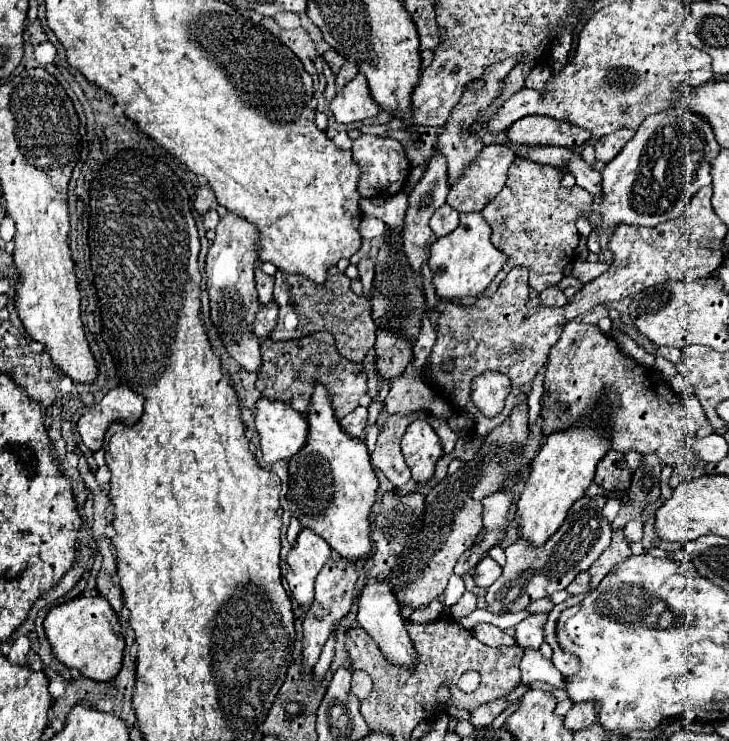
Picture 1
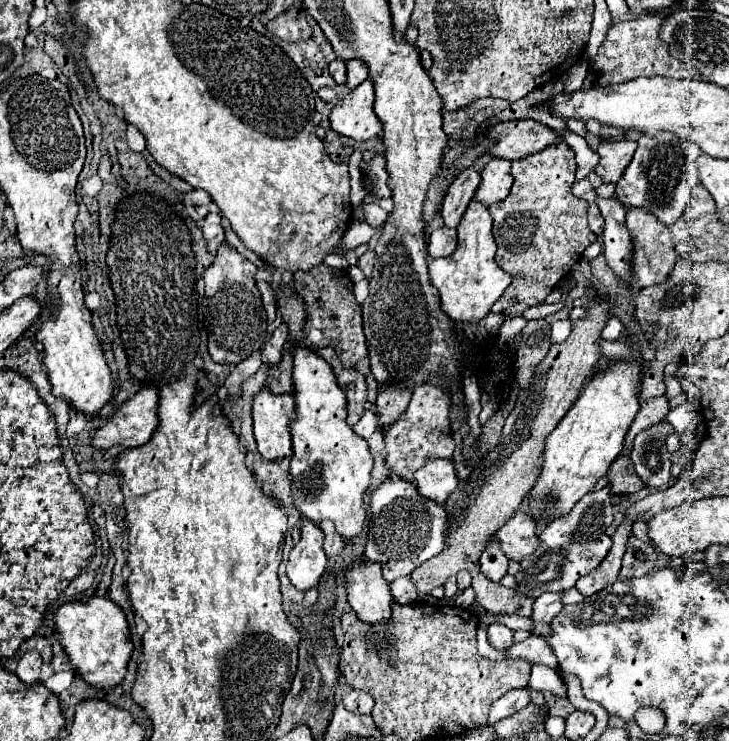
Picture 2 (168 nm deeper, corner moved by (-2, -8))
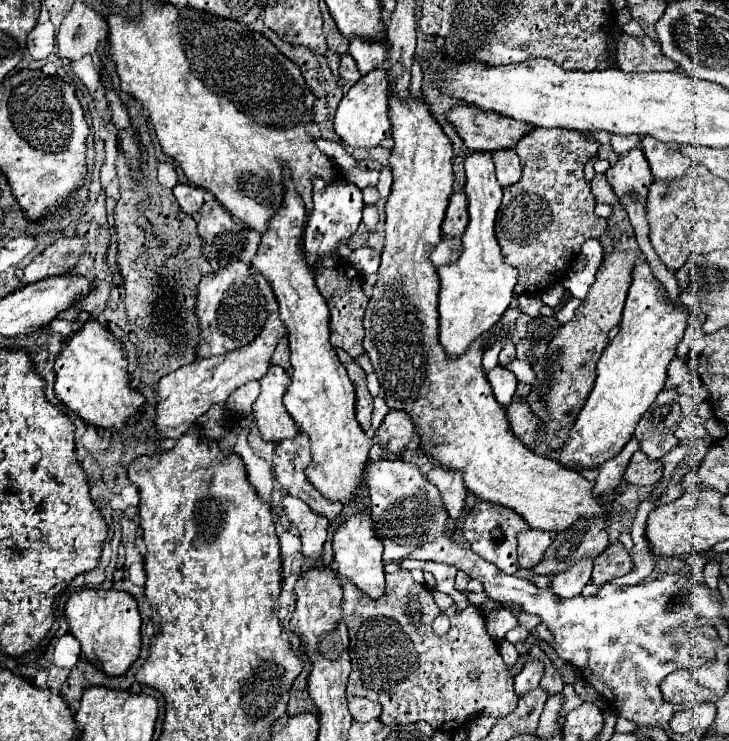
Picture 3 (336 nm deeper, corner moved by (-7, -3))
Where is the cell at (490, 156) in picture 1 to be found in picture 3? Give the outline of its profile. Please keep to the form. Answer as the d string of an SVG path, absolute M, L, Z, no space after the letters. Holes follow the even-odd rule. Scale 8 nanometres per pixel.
M515 148L493 152L493 162L497 168L497 180L501 186L515 184L521 178L521 164Z

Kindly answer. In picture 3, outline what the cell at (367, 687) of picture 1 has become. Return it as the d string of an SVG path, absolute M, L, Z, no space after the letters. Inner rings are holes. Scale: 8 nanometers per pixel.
M351 698L349 700L349 712L351 712L355 722L369 722L369 720L381 716L379 704L375 704L371 700L363 700L363 698Z

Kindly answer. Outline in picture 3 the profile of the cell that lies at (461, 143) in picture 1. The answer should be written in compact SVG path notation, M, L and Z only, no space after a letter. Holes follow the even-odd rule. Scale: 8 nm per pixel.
M455 192L451 196L441 232L443 232L445 238L459 238L459 236L463 236L463 232L467 228L467 222L469 222L469 218L467 218L467 198L465 198L463 192Z

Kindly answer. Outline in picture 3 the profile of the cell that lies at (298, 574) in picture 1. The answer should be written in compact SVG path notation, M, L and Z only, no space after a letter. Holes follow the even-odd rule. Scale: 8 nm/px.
M283 496L281 506L287 518L291 520L291 524L295 524L299 530L299 536L303 542L303 556L317 560L323 552L323 542L327 538L329 520L313 512L311 508L307 508L307 504L295 496Z

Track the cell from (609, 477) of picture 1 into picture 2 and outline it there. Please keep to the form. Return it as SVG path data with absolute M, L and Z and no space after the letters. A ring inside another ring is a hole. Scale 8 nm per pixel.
M624 453L610 465L608 483L610 483L612 493L616 495L632 495L644 487L634 471L634 463Z

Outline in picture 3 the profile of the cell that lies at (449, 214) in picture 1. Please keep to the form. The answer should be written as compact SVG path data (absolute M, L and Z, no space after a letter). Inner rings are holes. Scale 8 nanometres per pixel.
M443 238L443 240L433 248L429 260L431 260L431 264L433 264L435 268L439 268L439 266L443 266L443 264L455 262L455 260L461 256L461 250L463 250L461 238L453 238L453 240Z

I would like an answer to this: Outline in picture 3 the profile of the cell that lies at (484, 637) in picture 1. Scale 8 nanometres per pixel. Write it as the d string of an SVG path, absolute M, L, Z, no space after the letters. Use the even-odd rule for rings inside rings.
M497 608L493 610L487 618L485 618L485 624L487 624L487 632L489 636L499 642L505 638L505 634L517 626L517 614L509 608Z

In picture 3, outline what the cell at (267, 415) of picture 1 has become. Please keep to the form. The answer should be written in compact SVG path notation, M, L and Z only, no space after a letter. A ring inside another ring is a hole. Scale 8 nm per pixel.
M271 364L267 374L259 380L261 394L255 400L253 418L263 436L263 440L279 442L297 434L297 426L289 412L285 410L281 398L287 392L289 376L281 366Z

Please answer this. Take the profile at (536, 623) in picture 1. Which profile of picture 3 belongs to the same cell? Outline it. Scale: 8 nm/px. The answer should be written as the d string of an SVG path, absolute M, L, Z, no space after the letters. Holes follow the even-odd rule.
M581 558L569 570L559 572L551 582L551 592L559 598L575 598L581 594L583 586L591 582L593 558Z

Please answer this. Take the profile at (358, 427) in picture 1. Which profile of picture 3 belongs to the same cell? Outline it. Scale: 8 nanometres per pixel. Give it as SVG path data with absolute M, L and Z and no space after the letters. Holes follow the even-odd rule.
M375 398L375 408L373 408L373 430L377 430L381 426L381 422L385 420L385 416L389 414L389 406L381 400Z

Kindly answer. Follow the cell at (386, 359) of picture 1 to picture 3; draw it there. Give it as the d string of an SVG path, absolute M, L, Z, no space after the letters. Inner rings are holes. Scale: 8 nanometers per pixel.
M391 410L377 430L377 444L385 454L393 454L399 458L411 442L413 434L415 428L411 424L411 418L405 412Z

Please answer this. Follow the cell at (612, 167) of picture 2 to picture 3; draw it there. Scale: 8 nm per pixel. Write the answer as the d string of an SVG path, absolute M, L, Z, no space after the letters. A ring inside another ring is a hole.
M633 148L631 152L619 156L619 162L617 162L615 166L611 166L611 168L605 172L605 176L607 176L607 180L609 180L611 188L613 188L613 192L617 194L621 206L623 206L623 208L627 210L627 214L629 214L629 220L631 220L631 224L633 224L633 228L635 228L635 234L637 234L639 248L645 252L647 262L649 266L651 266L651 272L657 276L657 280L659 280L661 284L665 284L665 288L667 288L667 292L669 292L669 298L671 298L677 306L681 306L677 280L675 280L675 276L671 276L671 272L667 270L667 266L663 266L663 263L660 261L659 256L656 254L649 240L649 222L647 222L647 216L645 216L649 184L653 182L653 176L649 176L649 172L651 172L651 170L649 170L649 164L647 164L647 160L645 160L645 156L643 156L643 150L641 150L641 148Z

